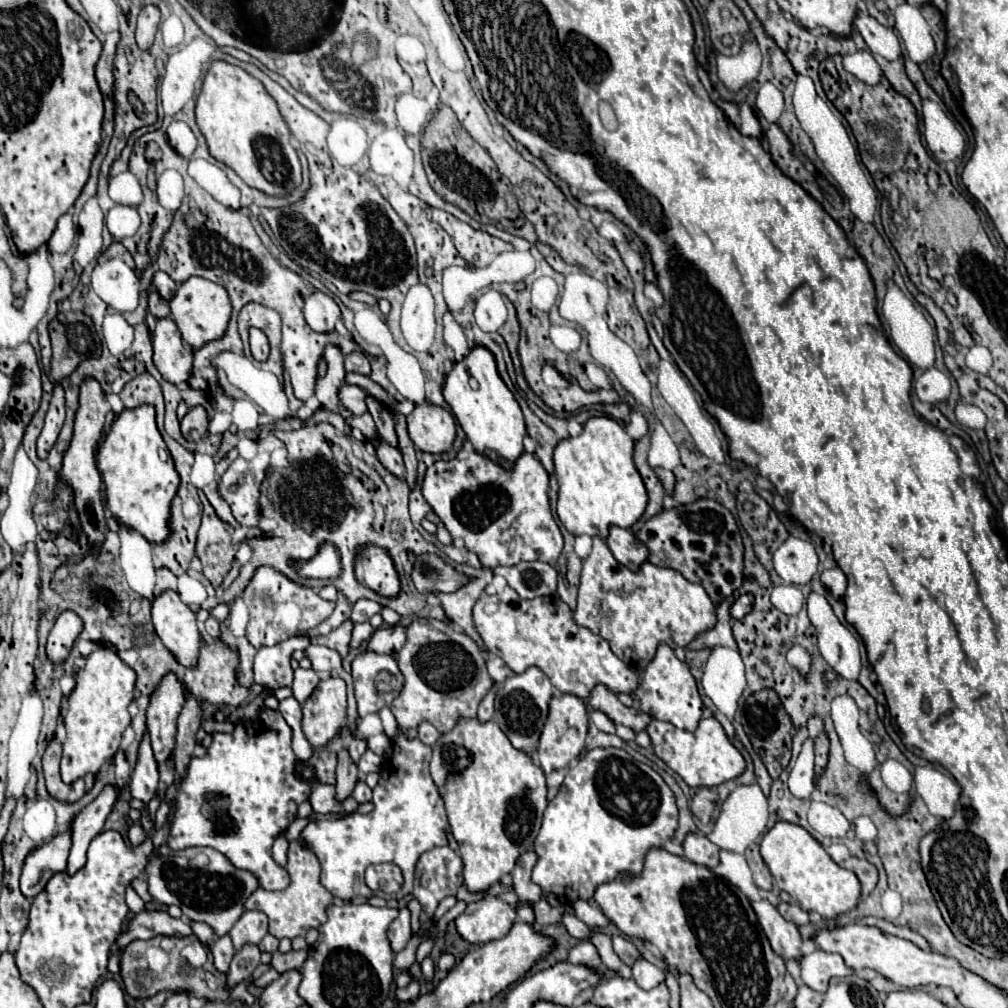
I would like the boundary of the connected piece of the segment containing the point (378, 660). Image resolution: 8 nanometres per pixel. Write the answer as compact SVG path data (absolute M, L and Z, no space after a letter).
M366 650L354 658L352 678L358 716L390 706L404 688L404 676L394 656L376 654L372 650Z

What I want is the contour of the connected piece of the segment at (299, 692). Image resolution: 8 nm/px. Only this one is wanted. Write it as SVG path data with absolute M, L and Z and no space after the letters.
M296 670L294 672L294 682L292 682L292 690L294 690L294 698L298 702L306 702L310 698L310 694L314 692L314 688L318 686L320 678L314 670Z

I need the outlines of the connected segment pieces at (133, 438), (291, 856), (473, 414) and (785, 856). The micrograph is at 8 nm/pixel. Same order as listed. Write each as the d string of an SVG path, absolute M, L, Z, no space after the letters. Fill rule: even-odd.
M148 404L116 414L96 448L96 466L106 484L108 510L150 542L162 542L168 536L170 502L178 490L178 474L170 458L160 460L160 448L166 444L156 428L156 410Z
M298 840L290 842L288 848L288 874L290 874L290 886L280 892L268 892L264 888L258 888L246 902L244 910L262 910L270 920L270 934L276 938L296 938L304 936L310 928L318 928L326 922L326 906L332 904L332 894L324 890L320 884L320 862L318 858L304 848Z
M474 346L468 356L464 356L460 362L454 362L452 370L444 378L442 394L450 404L454 416L458 418L462 430L466 432L468 440L472 442L474 450L482 454L496 454L510 464L524 452L522 440L526 436L526 426L522 410L514 394L502 382L494 354L488 348ZM470 376L478 382L478 388L470 386Z
M776 822L760 842L760 854L780 890L788 892L806 912L816 910L822 918L836 918L858 904L860 882L854 872L838 866L812 834L790 822Z

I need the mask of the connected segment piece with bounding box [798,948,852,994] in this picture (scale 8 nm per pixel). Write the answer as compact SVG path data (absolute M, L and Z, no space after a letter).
M820 948L814 950L812 954L800 956L798 964L800 964L802 982L820 994L824 994L824 990L828 988L830 978L852 974L852 968L844 964L840 954L830 954Z

